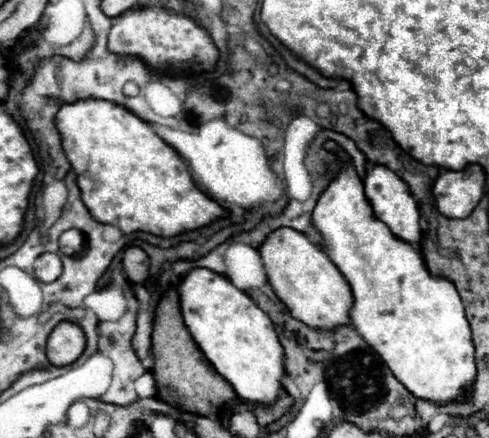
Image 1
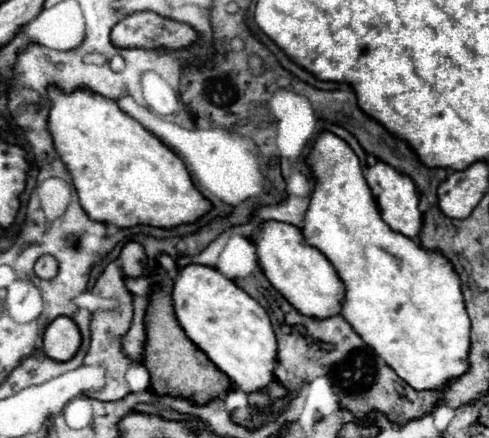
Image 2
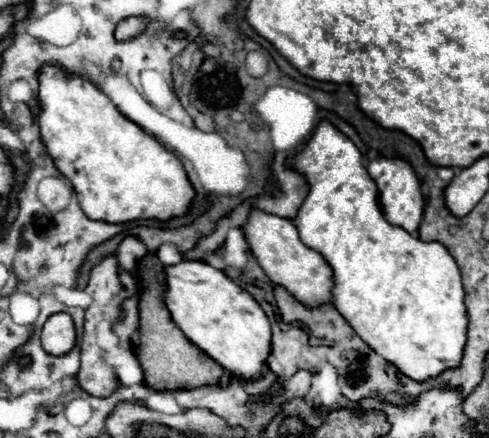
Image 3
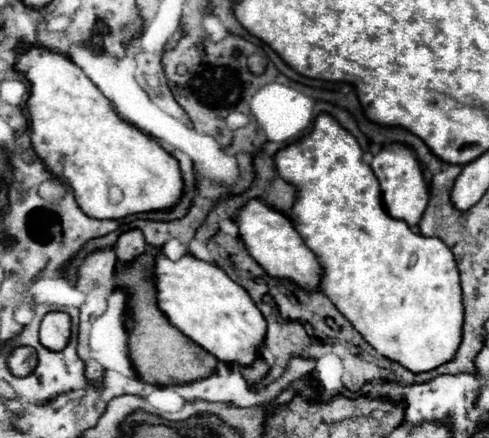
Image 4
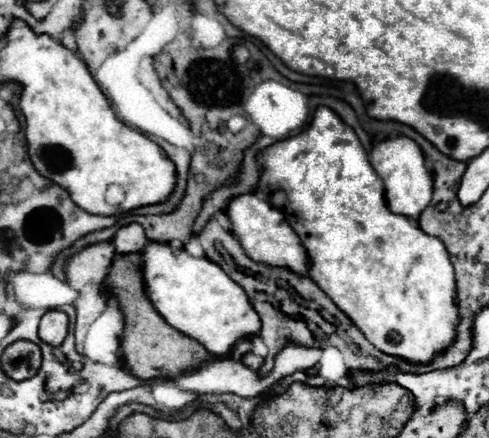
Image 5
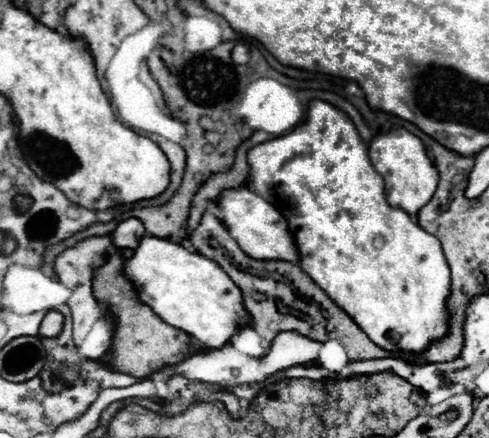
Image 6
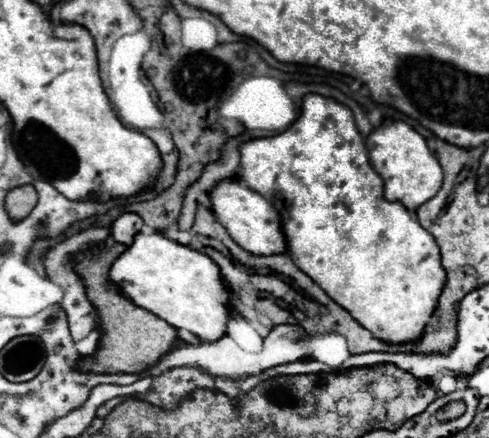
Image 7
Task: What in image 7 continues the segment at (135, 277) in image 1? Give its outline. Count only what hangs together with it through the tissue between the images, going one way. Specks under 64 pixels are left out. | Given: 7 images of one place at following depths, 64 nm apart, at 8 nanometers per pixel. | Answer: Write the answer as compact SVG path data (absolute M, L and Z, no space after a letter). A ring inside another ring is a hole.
M126 212L126 214L122 214L120 218L114 220L110 230L112 230L112 236L114 236L116 242L128 246L128 244L132 244L132 236L136 232L140 232L142 226L144 226L144 222L142 222L142 218L138 214Z

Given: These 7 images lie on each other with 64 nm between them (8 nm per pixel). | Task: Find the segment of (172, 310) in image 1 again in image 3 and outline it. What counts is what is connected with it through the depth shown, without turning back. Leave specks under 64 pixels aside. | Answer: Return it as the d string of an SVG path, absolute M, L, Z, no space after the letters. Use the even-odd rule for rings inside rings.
M146 254L136 268L136 282L140 286L140 326L138 326L138 346L136 358L144 370L144 382L154 390L180 390L180 388L198 388L204 384L218 384L222 378L222 366L210 358L204 350L192 344L182 330L172 322L170 312L164 306L166 278L162 272L162 262L156 254Z

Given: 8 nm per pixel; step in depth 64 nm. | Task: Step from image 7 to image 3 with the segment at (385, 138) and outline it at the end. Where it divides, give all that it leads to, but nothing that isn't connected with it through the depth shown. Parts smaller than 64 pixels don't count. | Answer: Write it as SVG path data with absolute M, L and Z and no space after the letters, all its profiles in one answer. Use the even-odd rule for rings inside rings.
M378 156L376 160L372 160L368 164L368 172L374 178L374 182L378 184L378 194L380 194L380 202L382 202L382 210L384 210L386 220L390 224L402 226L404 230L414 234L418 230L418 226L420 226L420 220L422 220L424 196L422 196L420 180L418 180L414 168L410 166L410 162L404 160L404 158Z

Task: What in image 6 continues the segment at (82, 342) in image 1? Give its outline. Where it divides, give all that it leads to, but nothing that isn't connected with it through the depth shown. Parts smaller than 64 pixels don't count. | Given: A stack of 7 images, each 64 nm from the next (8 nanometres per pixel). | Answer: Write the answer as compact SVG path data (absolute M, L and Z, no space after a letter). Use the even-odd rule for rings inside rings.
M56 310L48 312L48 314L44 316L44 320L42 320L40 336L46 336L46 338L56 336L56 332L60 332L60 328L62 328L62 322L64 322L64 318L62 318L60 312L56 312Z

